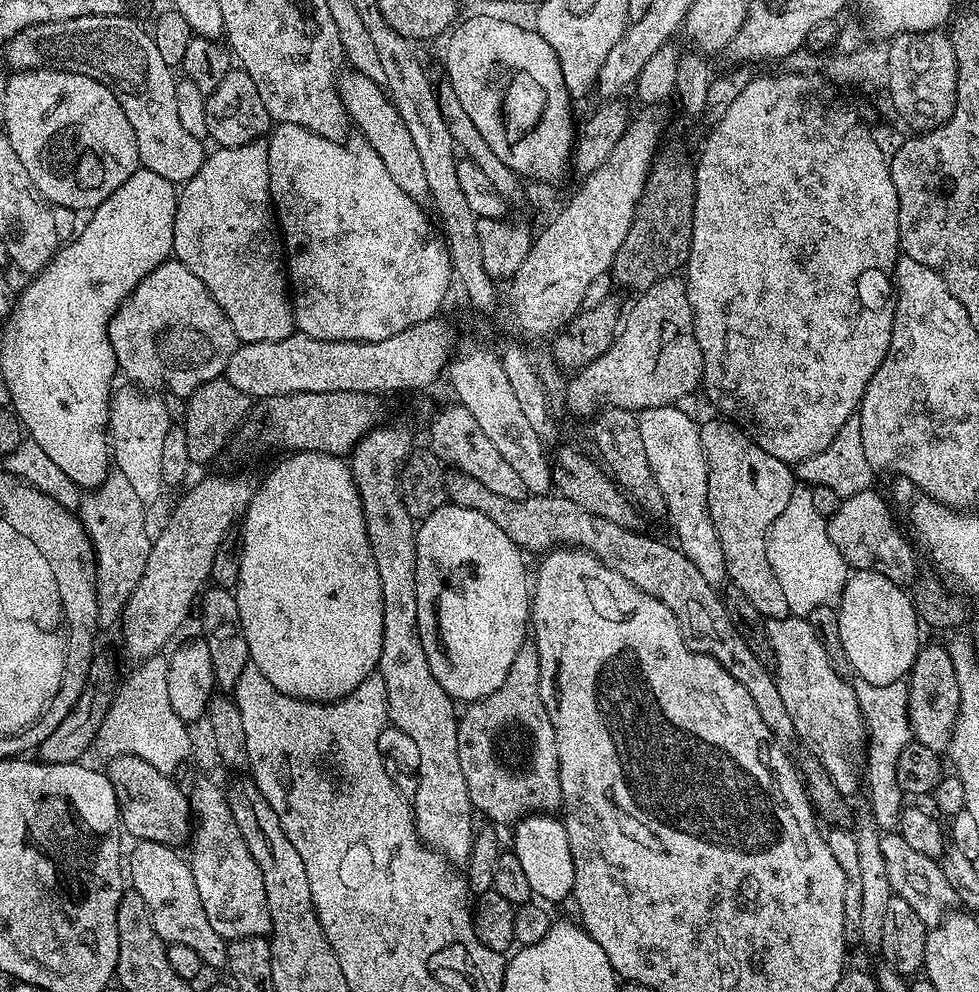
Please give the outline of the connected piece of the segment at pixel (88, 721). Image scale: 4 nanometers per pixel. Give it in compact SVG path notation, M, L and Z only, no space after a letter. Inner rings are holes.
M97 655L87 665L88 685L84 693L76 700L76 705L64 716L61 724L52 728L52 733L41 739L38 749L38 759L42 764L75 764L85 759L84 755L90 752L95 745L98 726L106 718L106 714L112 705L112 697L116 695L118 687L118 676L116 680L116 664L108 656Z

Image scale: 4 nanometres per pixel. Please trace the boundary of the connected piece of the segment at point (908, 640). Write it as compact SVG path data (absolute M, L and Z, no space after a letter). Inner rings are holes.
M853 571L838 603L839 638L843 657L849 660L858 678L882 687L903 679L912 668L920 649L920 619L913 599L901 585L874 571Z

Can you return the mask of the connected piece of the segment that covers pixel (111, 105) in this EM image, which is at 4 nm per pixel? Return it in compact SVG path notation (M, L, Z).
M25 68L11 75L4 84L2 132L49 204L94 209L141 167L134 126L102 82L49 68Z

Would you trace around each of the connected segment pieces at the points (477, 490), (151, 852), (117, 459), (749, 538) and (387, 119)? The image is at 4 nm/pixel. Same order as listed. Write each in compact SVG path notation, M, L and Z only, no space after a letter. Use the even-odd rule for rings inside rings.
M448 470L444 473L445 494L447 499L458 506L466 506L466 510L478 510L478 514L486 514L490 522L495 522L504 531L510 542L514 542L525 553L543 554L553 548L579 548L598 558L610 570L622 574L626 582L634 582L638 590L650 594L650 598L658 598L662 606L669 608L678 618L680 629L697 652L705 652L714 658L742 686L746 686L746 694L754 698L754 706L762 716L762 722L772 732L773 741L788 744L797 739L795 725L786 712L785 703L778 694L775 675L754 658L754 653L746 642L742 642L742 634L734 630L734 622L730 622L730 614L726 614L721 593L686 558L679 547L667 544L664 540L655 540L652 536L643 536L643 531L634 528L623 528L607 518L598 518L598 514L590 514L583 506L570 502L570 498L559 494L527 495L522 500L502 498L502 494L494 494L487 486L482 486L478 478L470 478L463 470Z
M140 840L137 848L133 850L132 857L127 857L126 872L130 877L130 884L138 894L142 896L142 901L149 910L149 916L152 919L153 926L166 945L181 944L182 946L190 946L204 966L208 968L223 969L227 962L228 945L214 931L214 926L210 926L210 922L206 918L206 910L202 910L202 898L198 898L198 886L194 886L194 874L192 873L192 865L187 859L184 860L179 856L175 847L159 844L153 840Z
M124 386L111 397L108 405L108 435L110 456L115 471L122 473L130 482L131 488L142 498L145 506L152 506L166 491L162 478L162 441L166 430L173 427L174 420L168 408L159 400L159 395L145 394L132 386Z
M727 418L715 419L700 424L700 441L708 463L708 509L710 518L714 518L714 530L718 530L718 542L722 542L722 554L726 558L728 571L727 579L734 586L738 586L742 594L746 594L746 599L765 621L782 619L783 616L789 615L789 611L781 583L774 578L766 556L767 532L774 526L775 519L786 509L791 492L798 485L798 481L789 465L774 458L774 454L766 454L766 450L754 443L751 436L735 422Z
M351 70L345 71L341 75L338 87L344 108L349 114L355 131L357 128L360 131L357 133L368 141L369 146L378 154L378 158L382 158L386 171L390 173L390 178L394 178L394 183L402 190L406 190L406 194L410 194L410 198L421 202L427 201L429 194L421 157L414 148L406 122L402 122L398 110L388 99L387 91L370 78Z

